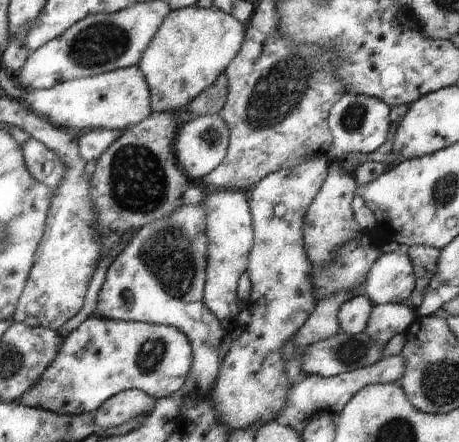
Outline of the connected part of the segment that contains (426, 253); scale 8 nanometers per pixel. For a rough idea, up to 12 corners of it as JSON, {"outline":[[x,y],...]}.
{"outline":[[411,246],[416,279],[411,304],[418,308],[435,274],[441,252],[427,246]]}

